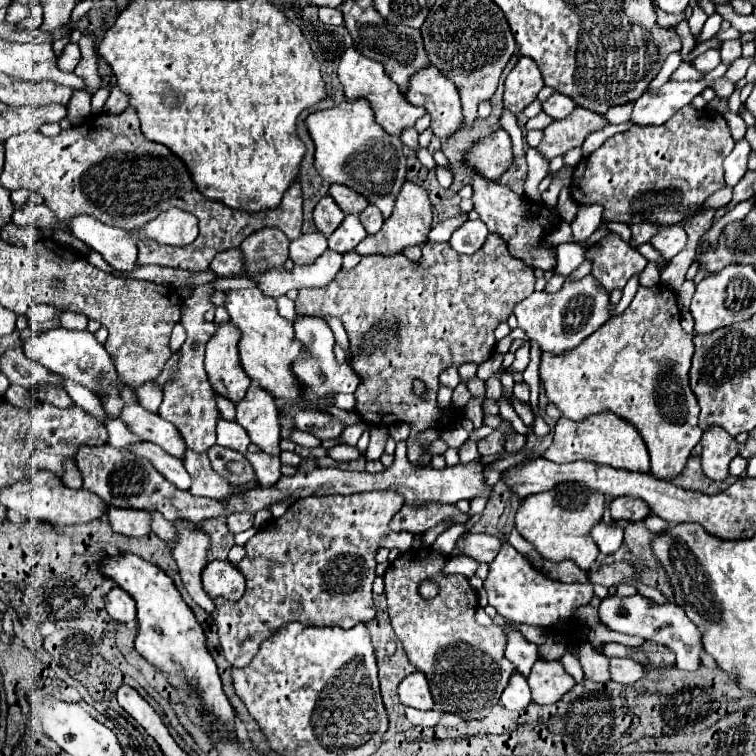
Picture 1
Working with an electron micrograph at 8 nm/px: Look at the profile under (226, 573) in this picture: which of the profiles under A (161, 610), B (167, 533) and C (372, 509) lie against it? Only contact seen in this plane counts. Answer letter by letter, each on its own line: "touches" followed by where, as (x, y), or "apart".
A: apart
B: apart
C: touches (244, 584)

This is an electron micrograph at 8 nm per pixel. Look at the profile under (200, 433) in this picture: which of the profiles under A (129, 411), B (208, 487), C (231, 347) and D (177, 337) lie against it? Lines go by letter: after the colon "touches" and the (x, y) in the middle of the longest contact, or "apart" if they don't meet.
A: touches (175, 427)
B: touches (196, 451)
C: touches (204, 365)
D: touches (185, 336)

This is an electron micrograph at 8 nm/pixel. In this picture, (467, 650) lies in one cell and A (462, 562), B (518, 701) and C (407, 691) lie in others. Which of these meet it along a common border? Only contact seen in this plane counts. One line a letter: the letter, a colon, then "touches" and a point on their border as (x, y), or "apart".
A: touches (452, 573)
B: touches (505, 686)
C: touches (428, 686)

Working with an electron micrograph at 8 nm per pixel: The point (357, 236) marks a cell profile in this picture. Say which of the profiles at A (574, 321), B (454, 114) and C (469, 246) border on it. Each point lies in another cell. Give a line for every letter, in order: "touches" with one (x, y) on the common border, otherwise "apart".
A: apart
B: apart
C: apart

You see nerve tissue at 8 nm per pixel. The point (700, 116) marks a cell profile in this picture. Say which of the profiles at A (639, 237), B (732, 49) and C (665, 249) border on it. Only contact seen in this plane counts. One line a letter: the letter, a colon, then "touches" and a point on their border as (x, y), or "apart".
A: touches (645, 222)
B: apart
C: touches (671, 224)

